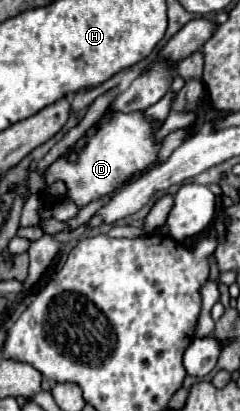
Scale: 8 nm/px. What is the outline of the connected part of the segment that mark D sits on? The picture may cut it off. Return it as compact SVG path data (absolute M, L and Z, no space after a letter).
M141 112L105 114L99 122L99 130L87 130L87 134L77 142L77 146L83 146L83 150L79 152L79 160L75 164L69 164L65 158L59 158L43 178L47 184L63 180L69 188L67 196L73 198L79 208L87 206L97 196L109 194L121 182L129 180L135 172L141 172L143 168L151 166L159 150L159 146L153 142L151 128Z

